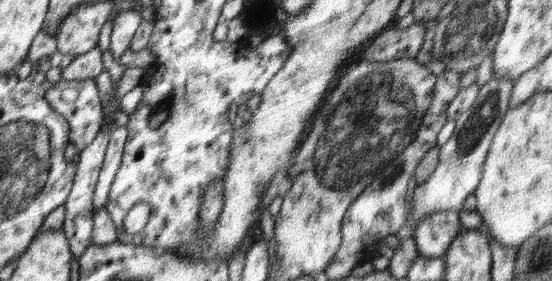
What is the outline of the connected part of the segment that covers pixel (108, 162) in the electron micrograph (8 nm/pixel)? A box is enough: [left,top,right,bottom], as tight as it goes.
[92,125,126,211]

